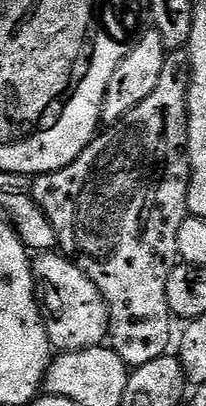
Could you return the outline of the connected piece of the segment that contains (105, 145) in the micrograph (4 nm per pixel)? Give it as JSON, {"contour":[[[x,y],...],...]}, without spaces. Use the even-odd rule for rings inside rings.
{"contour":[[[186,50],[169,51],[164,72],[160,72],[160,84],[156,84],[148,100],[136,104],[115,126],[105,127],[72,164],[51,174],[37,175],[32,182],[36,204],[48,216],[61,253],[75,262],[84,276],[96,284],[100,296],[104,296],[110,317],[108,345],[131,368],[163,357],[170,346],[172,315],[166,289],[168,276],[179,261],[176,231],[188,217],[190,205],[190,160],[186,145],[189,68],[190,56]]]}

